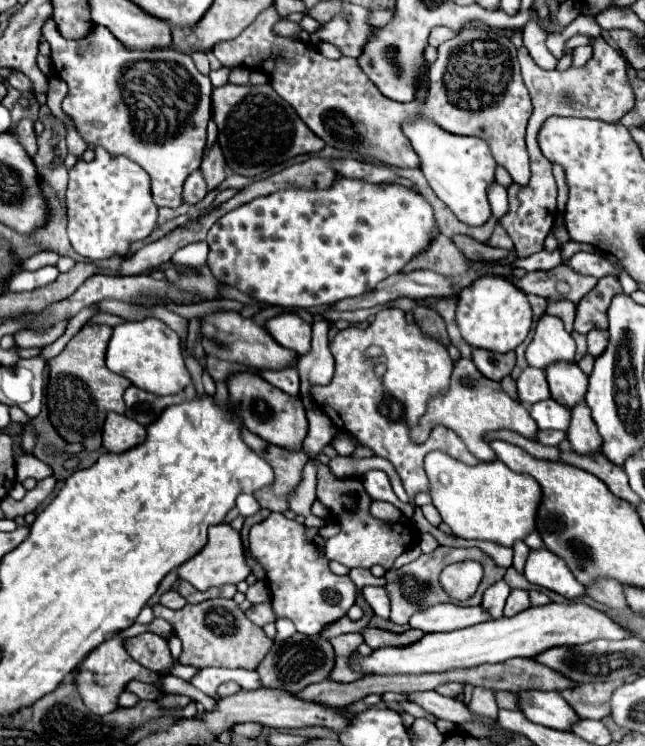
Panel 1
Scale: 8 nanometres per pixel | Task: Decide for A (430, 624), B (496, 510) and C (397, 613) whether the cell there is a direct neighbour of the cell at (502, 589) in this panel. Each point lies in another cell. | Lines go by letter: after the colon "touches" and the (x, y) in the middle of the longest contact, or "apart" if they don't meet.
A: touches (485, 611)
B: apart
C: touches (487, 588)

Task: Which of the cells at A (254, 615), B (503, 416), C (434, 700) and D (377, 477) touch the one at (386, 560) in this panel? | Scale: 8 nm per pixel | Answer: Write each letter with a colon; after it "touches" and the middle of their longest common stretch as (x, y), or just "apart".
A: apart
B: apart
C: apart
D: touches (365, 490)

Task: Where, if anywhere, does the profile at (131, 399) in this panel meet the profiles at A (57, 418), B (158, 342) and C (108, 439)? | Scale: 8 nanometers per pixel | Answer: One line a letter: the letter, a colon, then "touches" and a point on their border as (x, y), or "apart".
A: touches (123, 399)
B: touches (154, 393)
C: touches (135, 420)

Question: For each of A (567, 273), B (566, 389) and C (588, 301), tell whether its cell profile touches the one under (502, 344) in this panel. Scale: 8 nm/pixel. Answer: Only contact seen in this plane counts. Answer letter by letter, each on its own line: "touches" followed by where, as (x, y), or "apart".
A: touches (517, 286)
B: apart
C: apart

